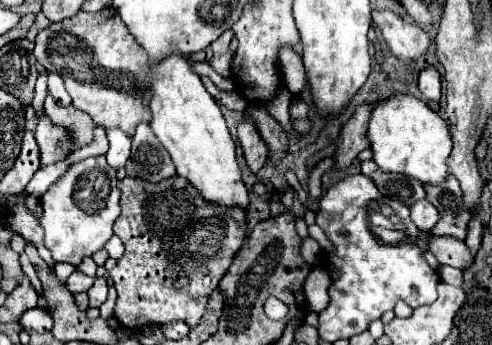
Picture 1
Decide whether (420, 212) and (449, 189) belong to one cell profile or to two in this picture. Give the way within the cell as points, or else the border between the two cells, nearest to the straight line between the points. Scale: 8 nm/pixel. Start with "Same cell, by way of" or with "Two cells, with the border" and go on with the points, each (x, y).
Two cells, with the border (426, 198), (439, 210), (440, 213), (439, 222), (437, 223), (437, 225), (435, 225), (435, 227), (433, 227), (433, 230), (431, 231)

